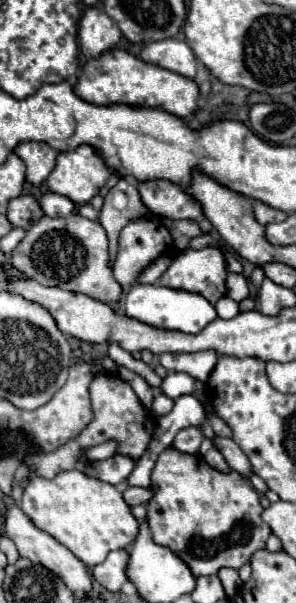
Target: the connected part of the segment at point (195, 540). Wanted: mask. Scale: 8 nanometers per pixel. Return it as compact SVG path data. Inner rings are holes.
M167 447L159 453L155 469L151 473L153 497L147 503L147 521L157 545L169 547L177 557L181 557L195 577L215 575L221 567L239 569L249 563L255 551L265 549L265 541L271 535L271 527L263 523L263 507L259 503L259 493L253 489L251 481L241 477L237 471L221 473L213 469L201 455L183 455L175 447Z

